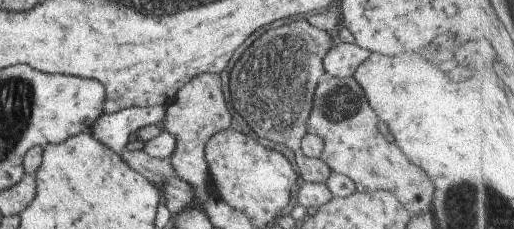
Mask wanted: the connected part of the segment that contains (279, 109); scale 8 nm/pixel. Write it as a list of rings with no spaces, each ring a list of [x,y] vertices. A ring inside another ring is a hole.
[[[305,19],[291,21],[269,28],[256,39],[229,75],[234,109],[258,137],[282,143],[293,151],[299,175],[305,182],[325,184],[332,174],[329,165],[320,158],[303,155],[300,141],[307,133],[306,121],[312,110],[316,87],[326,77],[323,59],[333,46],[329,32],[313,27]]]

